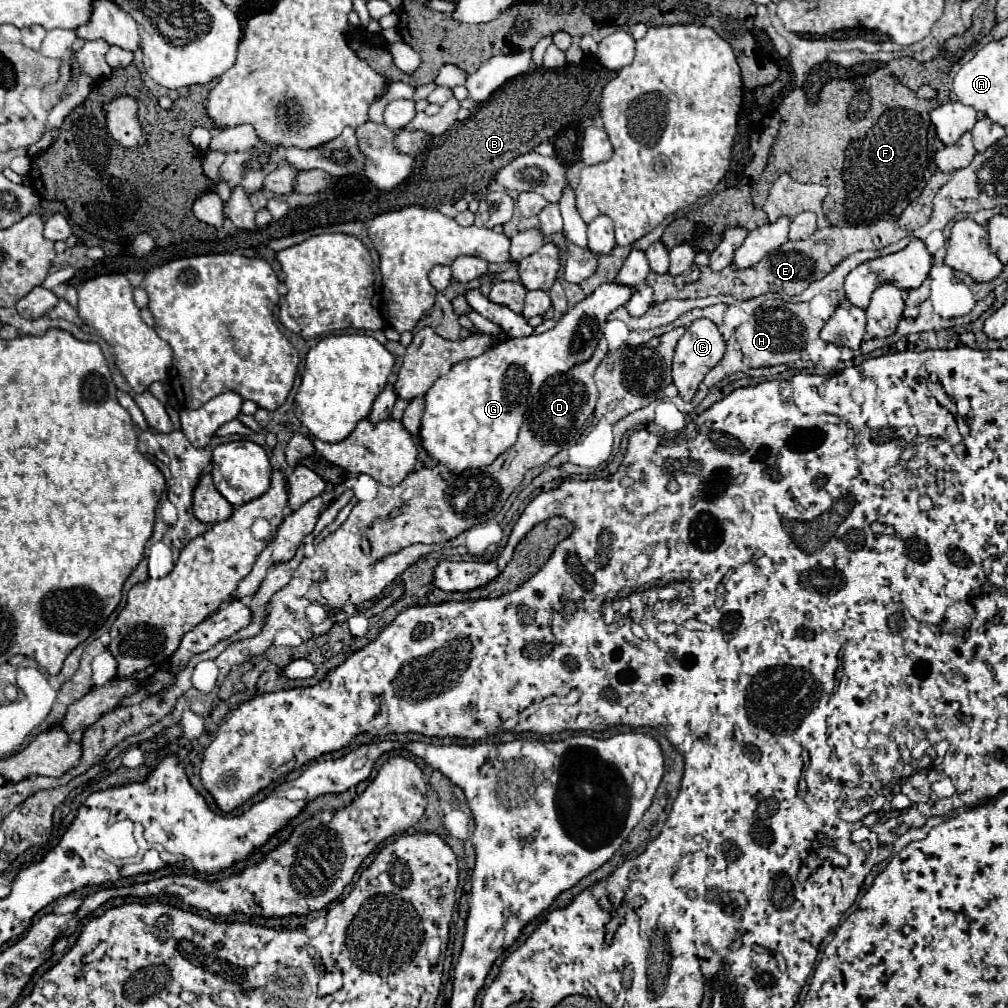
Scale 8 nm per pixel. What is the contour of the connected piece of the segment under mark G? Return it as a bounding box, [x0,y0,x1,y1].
[419,285,631,473]

